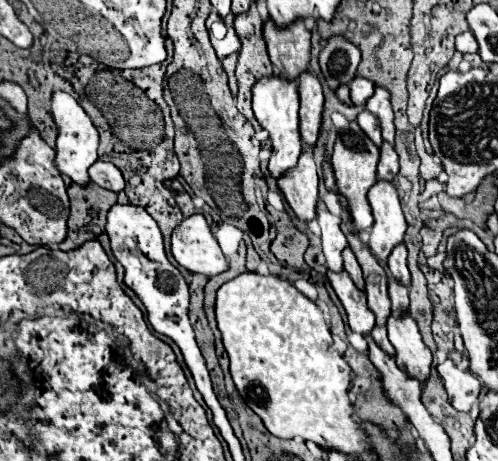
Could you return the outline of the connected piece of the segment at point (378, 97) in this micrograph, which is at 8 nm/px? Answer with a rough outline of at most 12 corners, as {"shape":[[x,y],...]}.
{"shape":[[376,86],[366,110],[380,118],[382,138],[394,142],[394,112],[390,92]]}

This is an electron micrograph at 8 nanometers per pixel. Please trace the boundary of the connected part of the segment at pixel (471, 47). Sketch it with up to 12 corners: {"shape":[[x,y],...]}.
{"shape":[[472,32],[456,36],[456,50],[478,52]]}

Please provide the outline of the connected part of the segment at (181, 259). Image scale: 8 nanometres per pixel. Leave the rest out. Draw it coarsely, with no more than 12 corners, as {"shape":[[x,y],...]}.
{"shape":[[202,214],[174,228],[172,254],[204,276],[228,260]]}

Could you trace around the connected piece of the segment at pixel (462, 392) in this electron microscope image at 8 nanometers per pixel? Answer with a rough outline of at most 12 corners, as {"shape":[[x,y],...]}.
{"shape":[[450,358],[438,364],[450,404],[470,412],[480,380]]}

